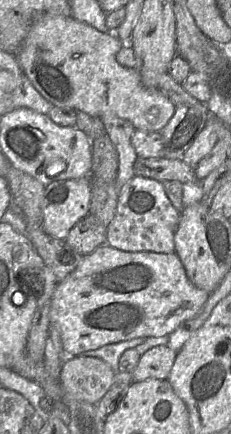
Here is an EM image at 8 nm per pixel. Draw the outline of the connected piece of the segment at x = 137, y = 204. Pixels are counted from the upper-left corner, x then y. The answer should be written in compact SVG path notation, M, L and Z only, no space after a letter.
M135 175L119 190L114 218L107 226L107 244L128 252L175 253L174 234L180 220L162 182Z

